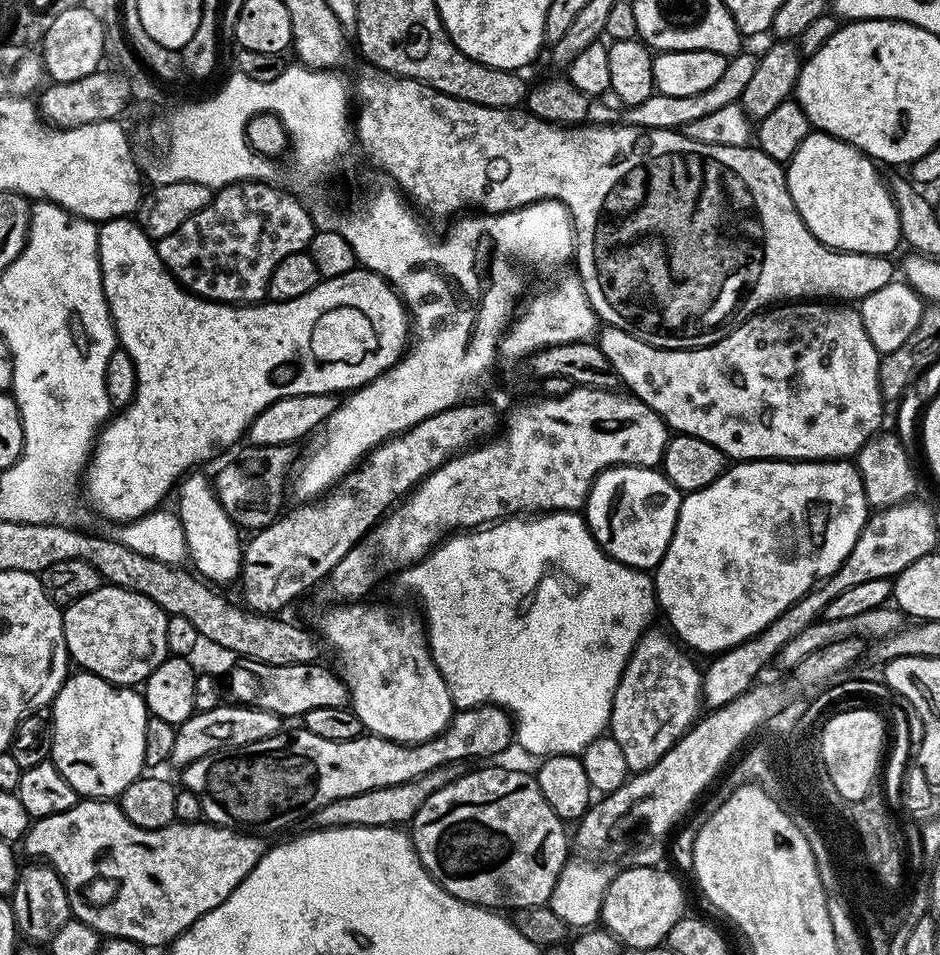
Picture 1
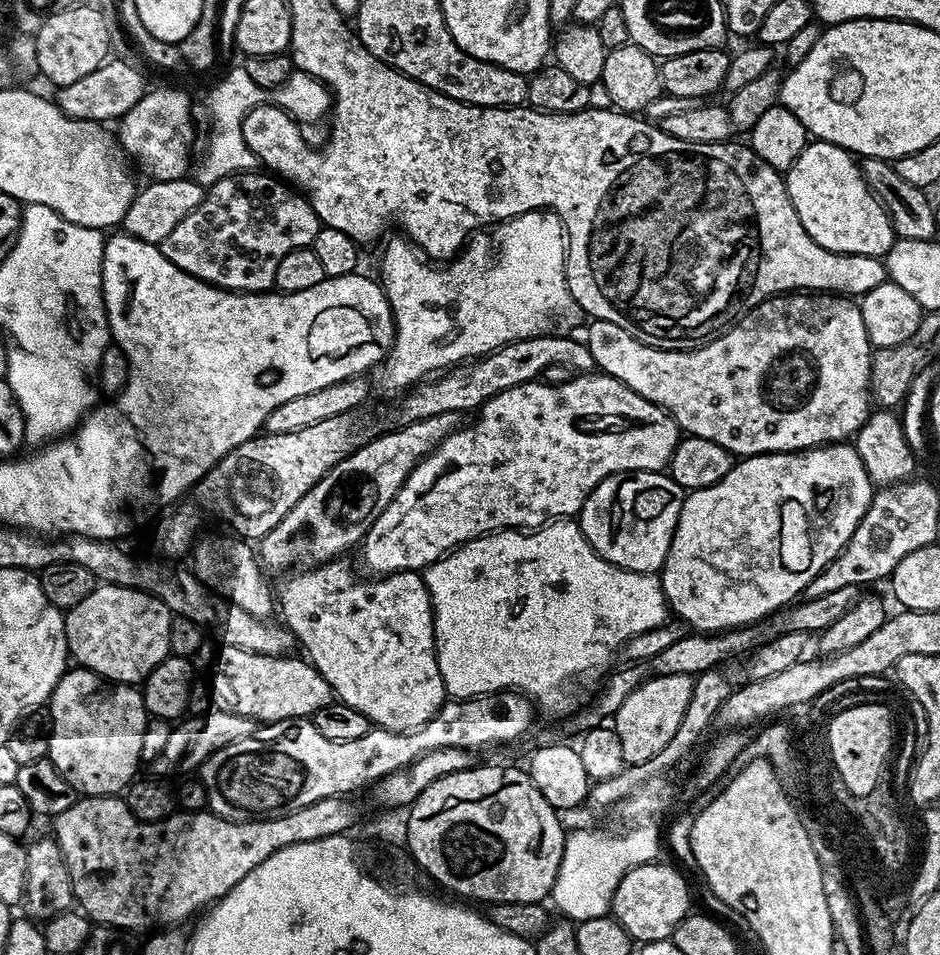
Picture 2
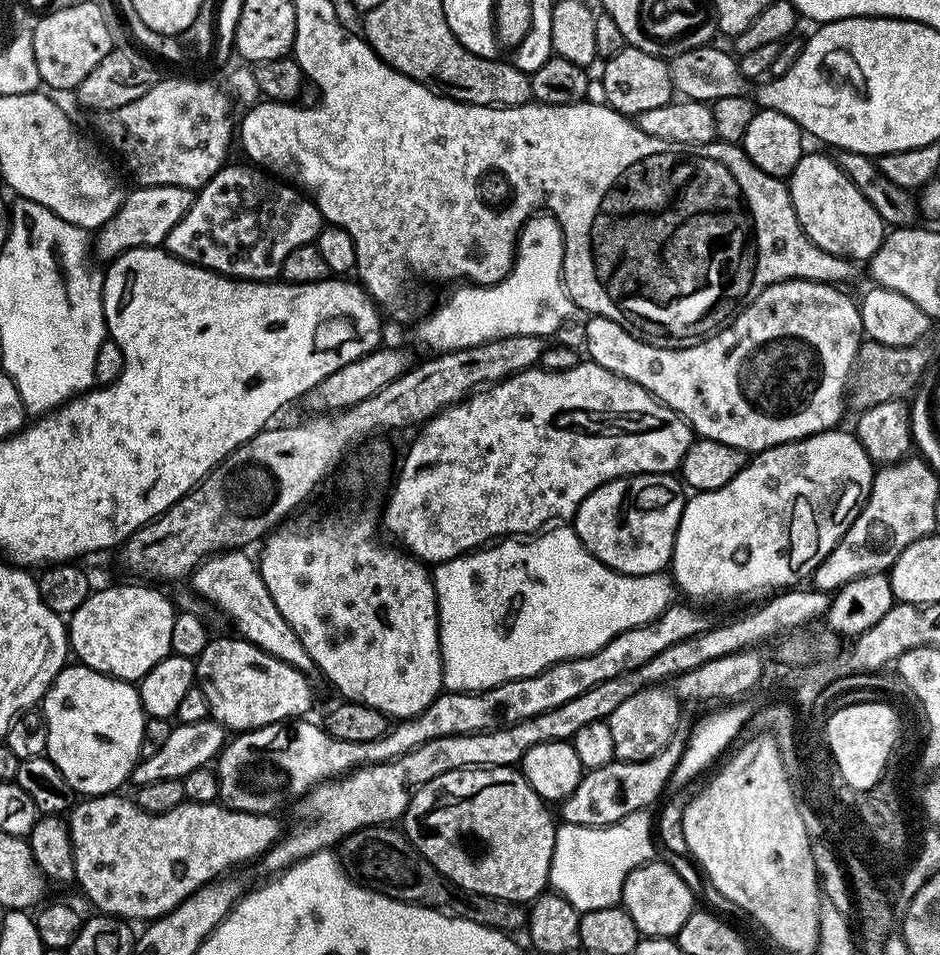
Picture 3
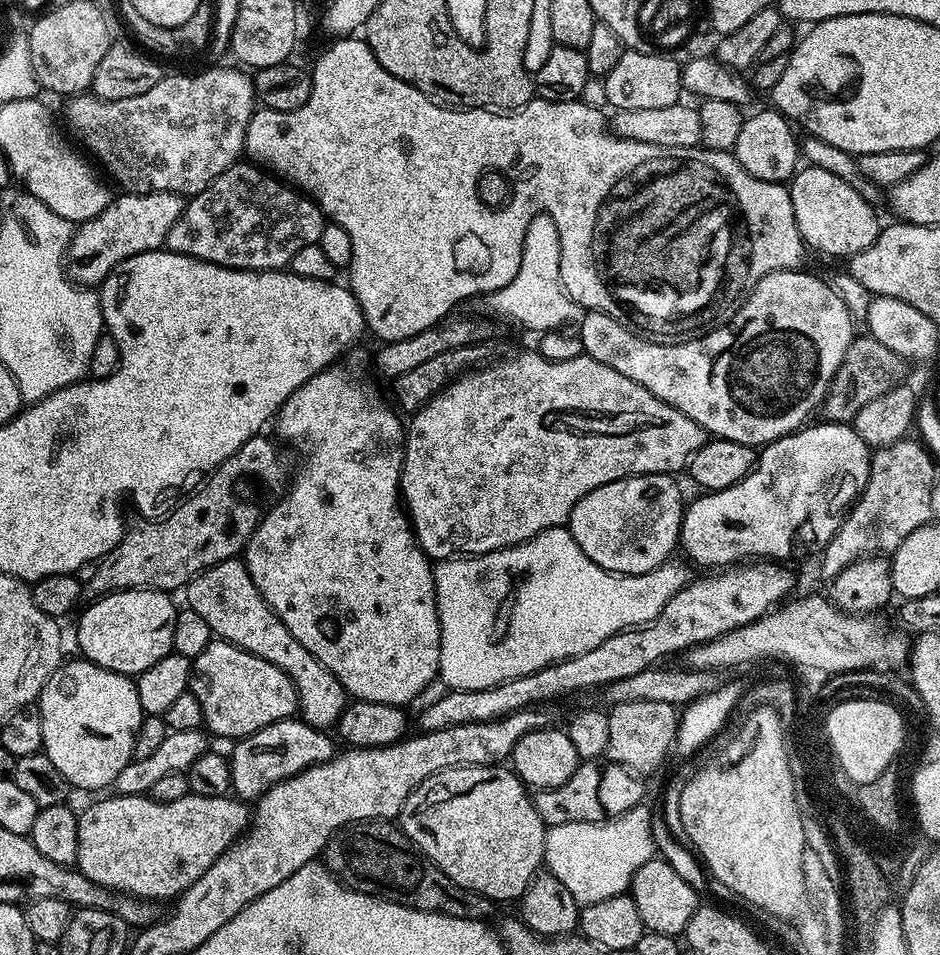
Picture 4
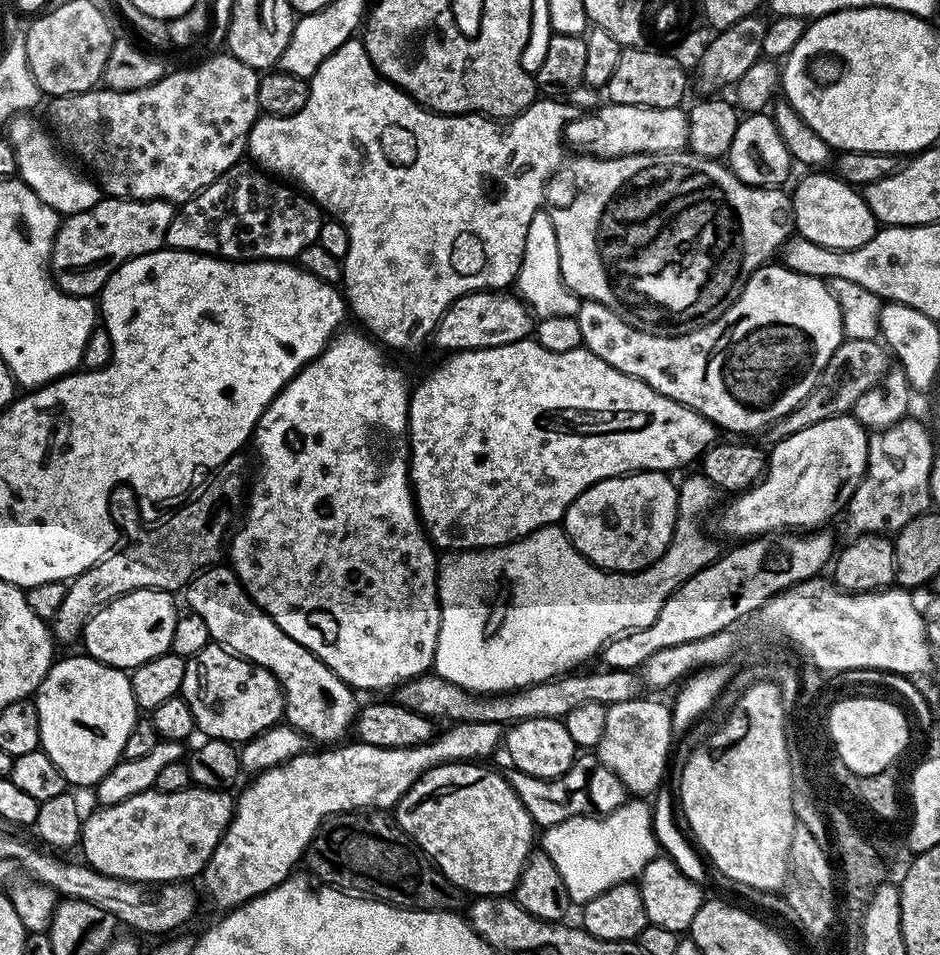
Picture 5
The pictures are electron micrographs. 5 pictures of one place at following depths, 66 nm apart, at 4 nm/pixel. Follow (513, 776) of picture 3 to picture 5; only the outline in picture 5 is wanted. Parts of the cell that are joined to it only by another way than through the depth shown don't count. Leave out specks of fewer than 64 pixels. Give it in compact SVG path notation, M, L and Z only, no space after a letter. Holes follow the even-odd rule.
M461 762L430 769L397 802L394 819L451 884L473 897L508 896L515 893L524 863L534 850L534 825L526 806L522 806L518 794L514 794L507 775L484 767L488 766L480 762Z

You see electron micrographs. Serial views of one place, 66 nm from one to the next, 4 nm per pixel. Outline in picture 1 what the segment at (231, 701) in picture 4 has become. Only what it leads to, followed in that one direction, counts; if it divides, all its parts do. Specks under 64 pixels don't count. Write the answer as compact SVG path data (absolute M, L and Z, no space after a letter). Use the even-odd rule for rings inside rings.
M240 662L240 665L233 670L226 680L226 688L233 692L235 699L239 703L247 704L253 708L261 708L267 712L272 712L275 716L287 718L287 716L296 716L303 718L310 710L319 710L321 706L342 706L349 707L350 693L343 679L336 676L328 668L323 668L323 663L299 664L298 666L274 666L268 664L258 664L255 662Z

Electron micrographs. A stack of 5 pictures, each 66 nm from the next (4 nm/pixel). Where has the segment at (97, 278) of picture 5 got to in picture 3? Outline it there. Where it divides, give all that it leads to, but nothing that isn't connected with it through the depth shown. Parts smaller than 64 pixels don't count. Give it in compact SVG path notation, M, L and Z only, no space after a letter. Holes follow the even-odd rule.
M136 186L125 195L122 206L94 236L94 256L111 262L132 248L154 248L167 241L170 230L190 210L193 189L182 186Z

